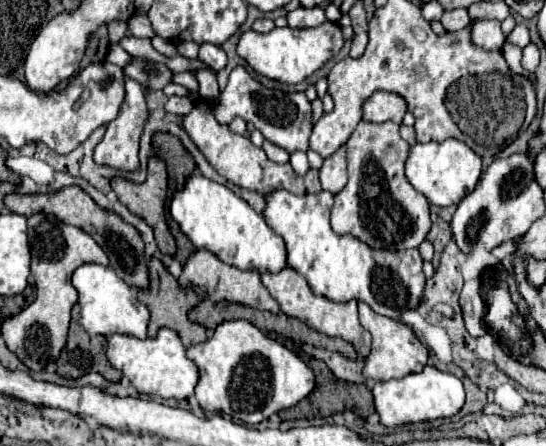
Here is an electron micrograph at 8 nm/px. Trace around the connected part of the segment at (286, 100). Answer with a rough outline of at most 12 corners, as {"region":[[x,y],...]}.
{"region":[[230,72],[214,106],[220,124],[240,116],[276,146],[306,152],[312,106]]}

